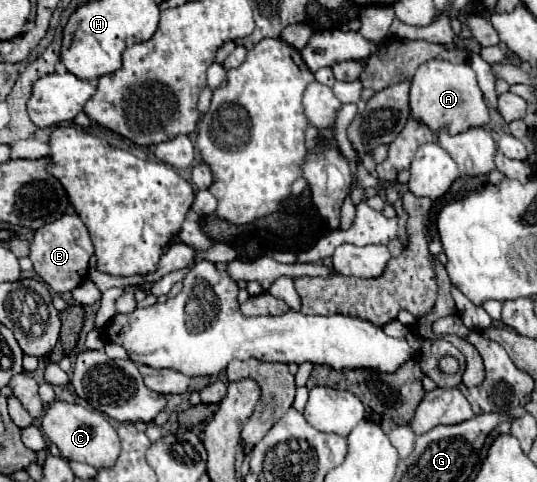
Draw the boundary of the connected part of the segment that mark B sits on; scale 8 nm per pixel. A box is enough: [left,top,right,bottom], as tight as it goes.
[30,215,94,293]

